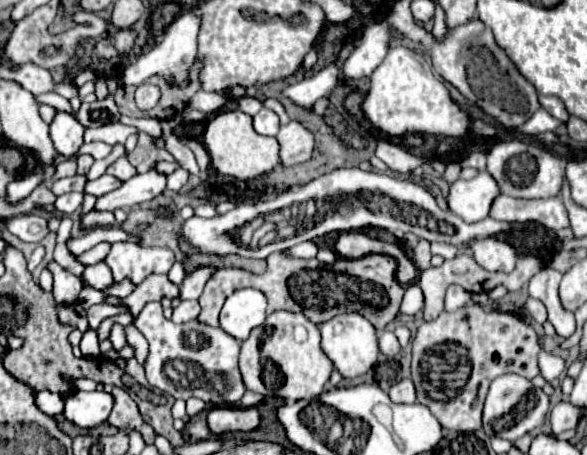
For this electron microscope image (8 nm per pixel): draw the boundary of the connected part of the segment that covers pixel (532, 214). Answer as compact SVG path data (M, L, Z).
M500 193L494 199L494 205L490 207L488 217L496 221L508 221L508 223L536 221L548 229L570 227L568 211L562 205L560 197L550 197L550 199L540 199L540 201L522 201L522 199L514 199L514 197Z

